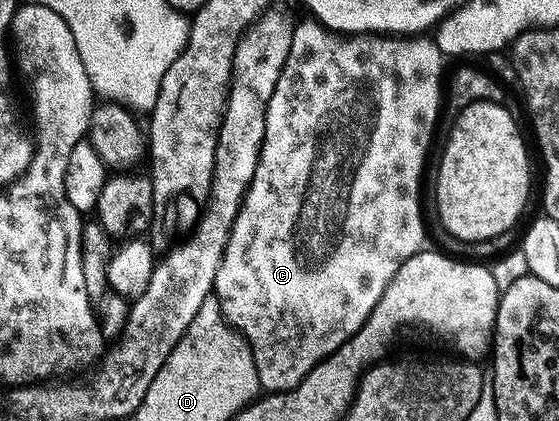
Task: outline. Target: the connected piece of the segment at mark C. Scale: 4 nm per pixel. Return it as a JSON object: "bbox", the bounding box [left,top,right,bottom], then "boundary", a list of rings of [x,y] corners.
{"bbox":[213,18,444,392],"boundary":[[[313,18],[295,23],[292,34],[292,50],[288,50],[288,62],[280,70],[280,82],[272,90],[272,102],[268,102],[264,142],[256,166],[256,174],[242,197],[242,205],[236,214],[236,222],[230,228],[222,261],[216,270],[213,295],[220,302],[222,313],[231,328],[238,329],[250,344],[252,358],[256,362],[259,389],[271,392],[290,392],[324,358],[328,358],[344,341],[352,338],[366,325],[376,302],[384,294],[388,282],[416,253],[423,251],[422,239],[427,239],[423,224],[420,185],[423,169],[431,151],[430,139],[434,136],[434,123],[438,120],[438,107],[444,104],[444,57],[433,39],[422,34],[343,34],[333,32],[325,24]]]}

